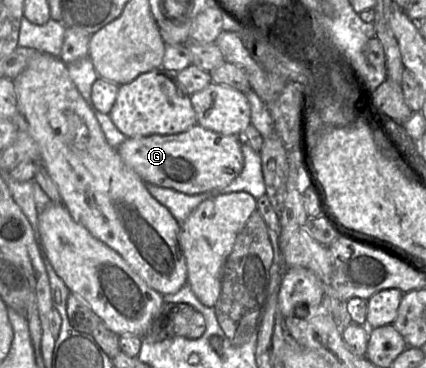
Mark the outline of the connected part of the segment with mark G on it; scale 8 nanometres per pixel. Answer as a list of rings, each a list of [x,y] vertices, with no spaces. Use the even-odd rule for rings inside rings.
[[[196,123],[187,131],[170,135],[149,135],[126,138],[117,152],[124,163],[136,172],[145,183],[172,188],[185,194],[199,194],[228,186],[242,171],[244,158],[241,140],[236,135],[223,135]]]

